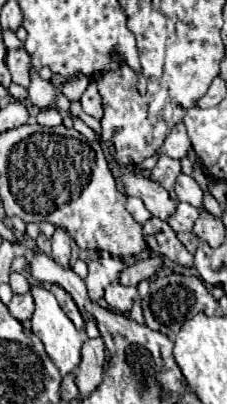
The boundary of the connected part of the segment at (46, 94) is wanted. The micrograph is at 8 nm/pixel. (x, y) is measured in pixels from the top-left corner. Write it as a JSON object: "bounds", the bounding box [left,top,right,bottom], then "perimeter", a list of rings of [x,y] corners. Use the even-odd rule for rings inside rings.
{"bounds":[29,69,59,109],"perimeter":[[[33,69],[33,79],[31,79],[31,85],[29,85],[29,99],[31,99],[31,103],[35,107],[39,107],[39,109],[45,109],[45,107],[55,103],[57,93],[59,91],[49,81],[41,79],[39,73]]]}

